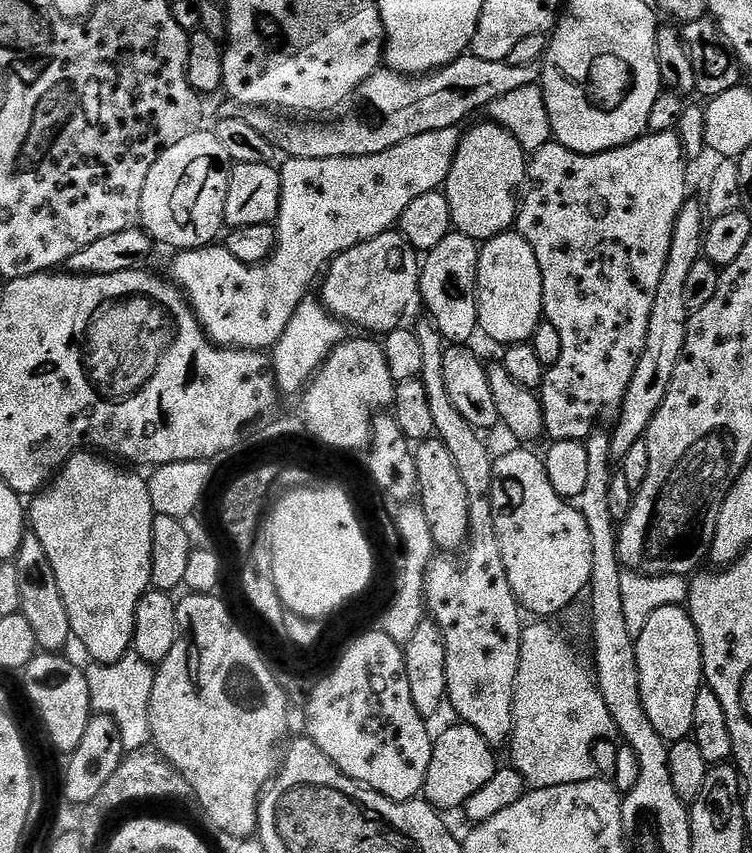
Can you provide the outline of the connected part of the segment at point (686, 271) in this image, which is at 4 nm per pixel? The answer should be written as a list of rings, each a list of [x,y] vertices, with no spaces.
[[[695,198],[685,200],[674,222],[674,234],[670,238],[670,254],[666,258],[666,270],[662,270],[662,282],[658,282],[658,294],[654,294],[654,307],[650,310],[650,326],[646,330],[646,346],[642,350],[642,358],[638,358],[638,370],[634,370],[634,378],[630,378],[626,398],[620,403],[618,415],[614,420],[616,429],[611,429],[610,432],[613,457],[624,457],[630,446],[641,443],[647,437],[650,422],[654,414],[658,414],[666,398],[668,387],[674,378],[674,370],[678,366],[678,358],[682,358],[682,350],[686,346],[690,315],[685,297],[686,277],[690,275],[694,262],[702,259],[705,231],[705,205],[701,201],[699,204]]]

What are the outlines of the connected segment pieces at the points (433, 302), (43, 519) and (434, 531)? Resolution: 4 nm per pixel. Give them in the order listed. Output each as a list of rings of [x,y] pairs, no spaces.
[[[451,231],[434,250],[430,250],[422,260],[420,270],[419,299],[424,299],[428,307],[431,323],[445,341],[452,346],[464,346],[472,335],[477,335],[476,318],[476,271],[480,261],[477,241],[466,234]]]
[[[81,450],[72,455],[66,461],[64,467],[57,471],[54,479],[31,501],[26,516],[30,521],[31,535],[38,538],[42,550],[46,552],[46,558],[50,560],[50,566],[54,570],[54,578],[58,582],[58,590],[62,594],[62,602],[66,606],[68,621],[72,627],[72,636],[93,656],[95,663],[100,666],[116,664],[122,657],[129,655],[132,648],[132,635],[134,634],[134,622],[136,621],[136,607],[145,592],[149,591],[152,582],[152,522],[154,519],[151,494],[146,480],[140,476],[127,476],[119,472],[107,459],[93,454],[88,450]]]
[[[438,438],[425,440],[415,449],[416,473],[418,474],[418,503],[426,514],[426,522],[430,522],[430,534],[437,549],[465,547],[468,538],[469,510],[466,488],[462,486],[462,478],[454,467],[454,460],[446,450],[444,443]]]

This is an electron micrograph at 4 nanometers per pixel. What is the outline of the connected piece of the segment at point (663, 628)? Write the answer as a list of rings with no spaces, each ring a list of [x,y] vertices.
[[[661,603],[641,626],[635,642],[642,706],[650,726],[666,742],[689,739],[694,722],[694,702],[698,702],[704,684],[704,663],[700,639],[687,607]]]

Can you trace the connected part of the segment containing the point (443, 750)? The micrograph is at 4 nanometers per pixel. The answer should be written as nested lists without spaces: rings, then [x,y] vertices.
[[[456,722],[453,728],[448,728],[439,737],[435,737],[430,758],[430,770],[426,770],[426,782],[422,793],[433,808],[463,809],[484,786],[494,778],[498,763],[492,754],[493,747],[487,743],[477,730],[463,722]]]

